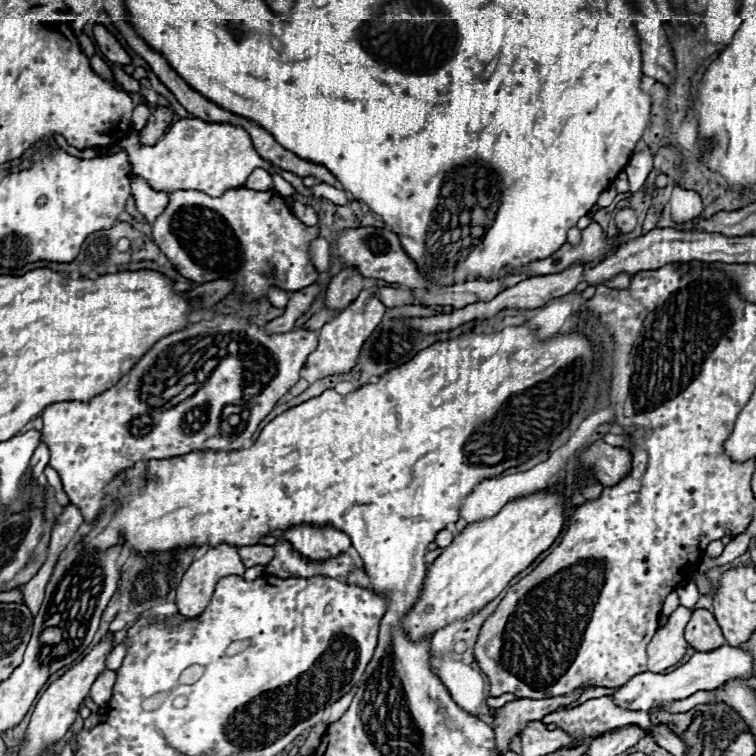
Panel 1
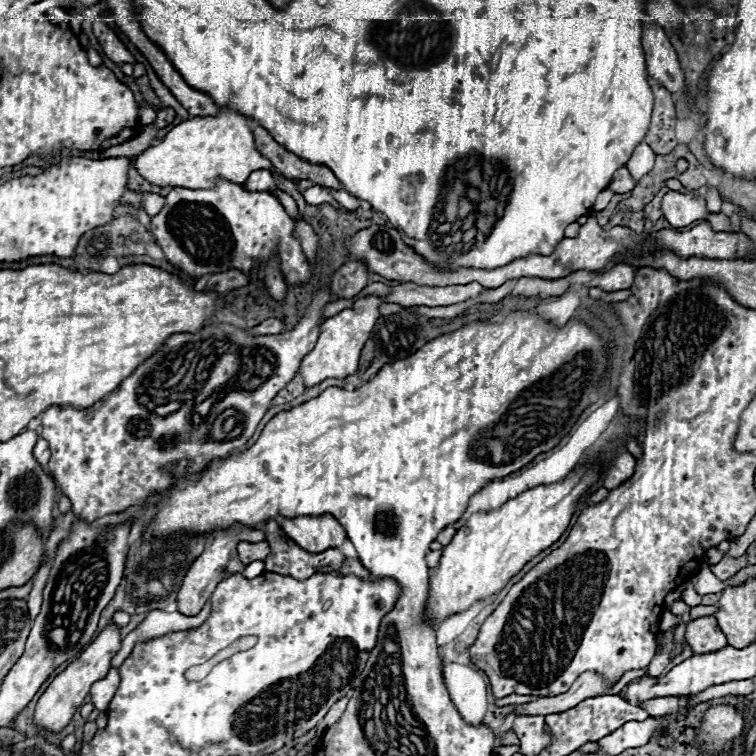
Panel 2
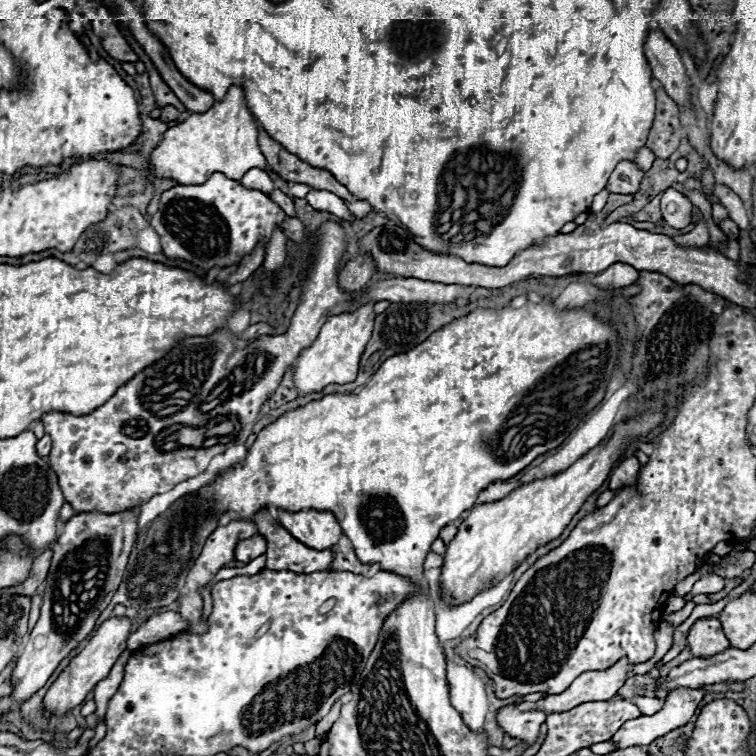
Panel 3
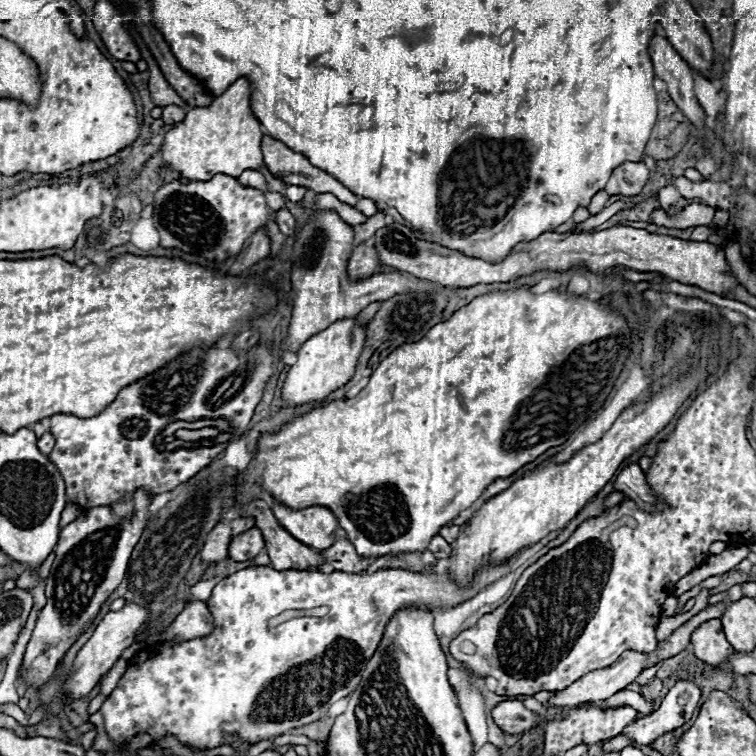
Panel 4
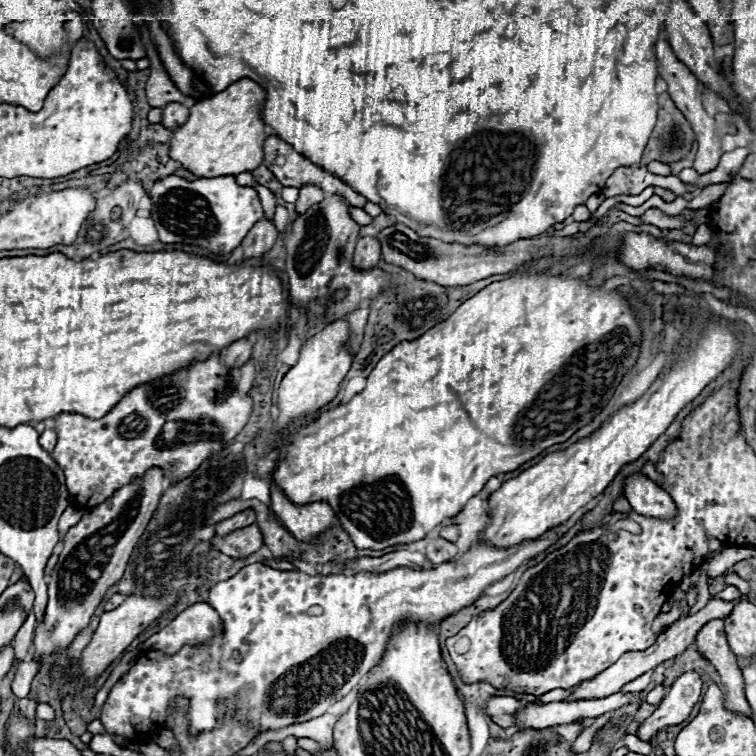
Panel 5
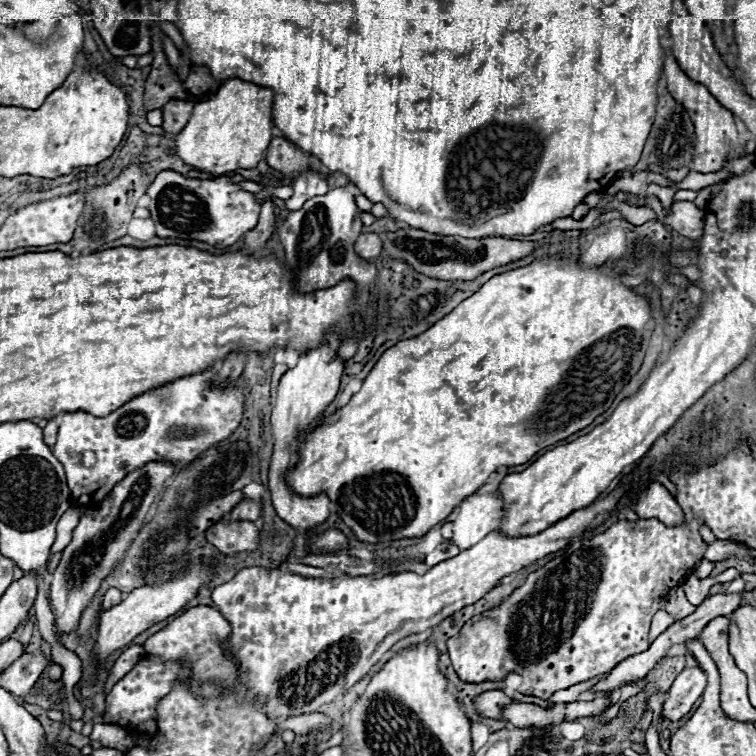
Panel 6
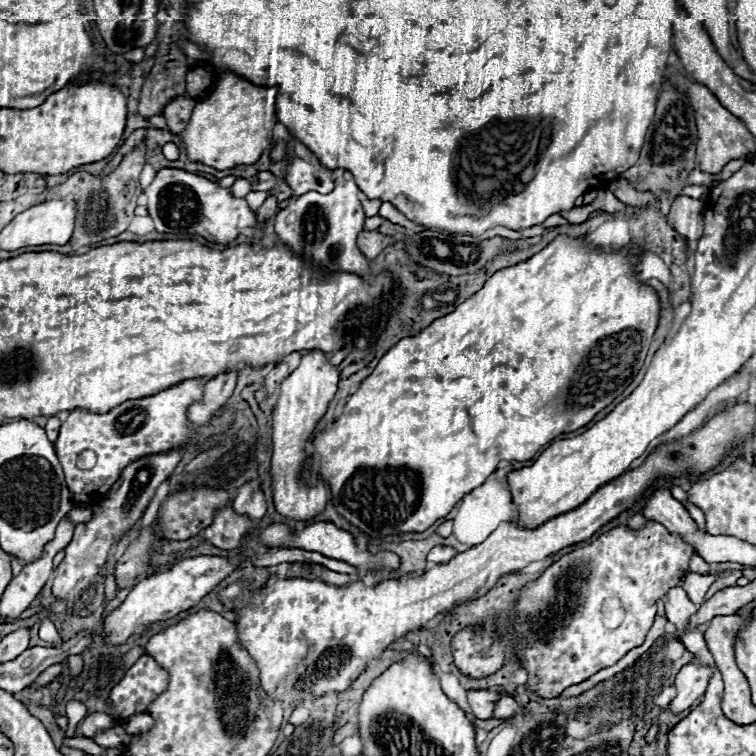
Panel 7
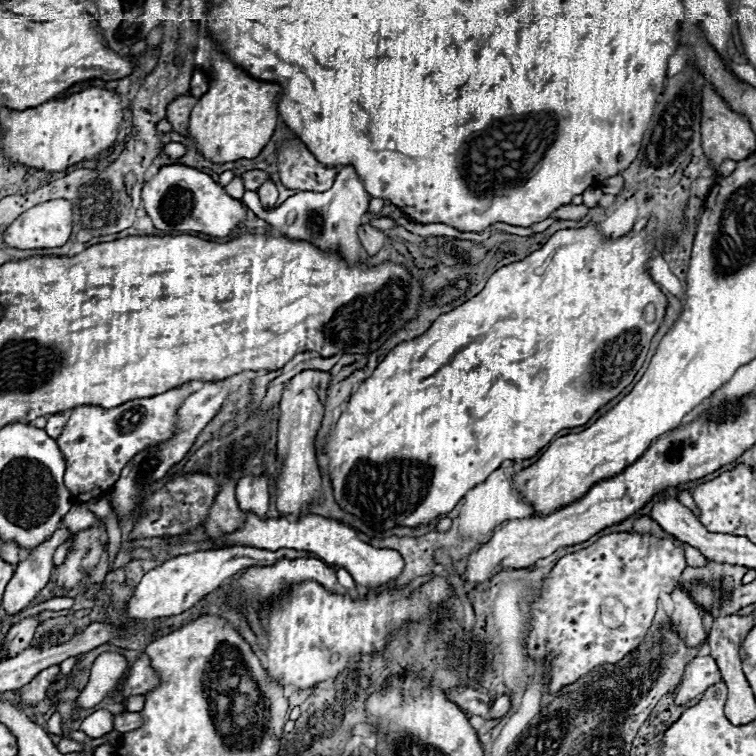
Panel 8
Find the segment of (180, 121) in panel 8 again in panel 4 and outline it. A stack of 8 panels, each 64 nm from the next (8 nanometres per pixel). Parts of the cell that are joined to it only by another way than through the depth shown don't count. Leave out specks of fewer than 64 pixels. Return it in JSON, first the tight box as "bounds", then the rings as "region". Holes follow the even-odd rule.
{"bounds":[162,104,184,124],"region":[[[174,104],[164,106],[162,120],[164,120],[166,124],[178,124],[178,122],[182,122],[182,120],[184,120],[184,110],[182,110],[180,106],[174,106]]]}

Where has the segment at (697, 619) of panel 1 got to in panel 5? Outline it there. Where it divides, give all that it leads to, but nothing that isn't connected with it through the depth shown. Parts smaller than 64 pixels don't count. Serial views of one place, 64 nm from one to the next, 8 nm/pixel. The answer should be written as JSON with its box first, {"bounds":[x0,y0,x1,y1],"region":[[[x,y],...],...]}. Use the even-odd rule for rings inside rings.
{"bounds":[696,618,744,712],"region":[[[720,618],[706,622],[700,632],[696,634],[696,650],[700,650],[700,654],[704,658],[710,660],[710,664],[714,664],[714,668],[720,674],[720,682],[724,684],[724,694],[726,694],[726,708],[730,708],[732,712],[744,712],[742,706],[734,710],[734,698],[732,688],[728,688],[728,678],[742,678],[742,672],[738,668],[736,656],[730,650],[726,636],[724,636],[724,622]]]}

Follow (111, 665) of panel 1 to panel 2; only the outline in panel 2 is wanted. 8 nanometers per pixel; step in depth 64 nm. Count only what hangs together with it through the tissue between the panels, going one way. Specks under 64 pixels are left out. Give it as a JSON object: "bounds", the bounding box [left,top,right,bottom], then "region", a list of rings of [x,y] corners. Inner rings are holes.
{"bounds":[112,601,210,668],"region":[[[210,601],[206,602],[201,612],[196,614],[196,616],[184,616],[184,614],[180,614],[180,612],[166,614],[166,612],[152,610],[152,612],[148,614],[148,618],[122,640],[120,650],[118,650],[116,656],[112,658],[112,668],[118,668],[118,666],[130,656],[130,652],[132,652],[132,648],[134,648],[136,642],[142,642],[142,640],[148,640],[148,638],[162,636],[162,634],[168,634],[170,632],[196,628],[196,626],[204,623],[210,614],[210,610]]]}

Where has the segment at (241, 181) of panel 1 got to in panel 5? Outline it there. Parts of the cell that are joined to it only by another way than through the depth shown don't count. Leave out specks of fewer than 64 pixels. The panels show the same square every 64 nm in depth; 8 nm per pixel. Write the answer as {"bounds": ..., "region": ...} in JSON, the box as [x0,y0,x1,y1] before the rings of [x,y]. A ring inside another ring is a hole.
{"bounds":[168,78,268,178],"region":[[[242,78],[230,84],[224,92],[194,104],[186,124],[172,132],[168,156],[198,178],[236,176],[244,170],[256,170],[262,162],[264,138],[268,138],[266,124],[260,116],[264,100],[266,92],[256,82]]]}

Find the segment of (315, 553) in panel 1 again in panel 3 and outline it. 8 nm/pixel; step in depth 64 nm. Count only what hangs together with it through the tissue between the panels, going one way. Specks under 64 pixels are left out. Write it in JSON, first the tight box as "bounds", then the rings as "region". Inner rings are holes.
{"bounds":[278,510,342,550],"region":[[[278,510],[278,522],[298,542],[302,542],[312,550],[332,548],[342,536],[342,528],[332,512],[306,510],[306,512],[288,514],[284,510]]]}

